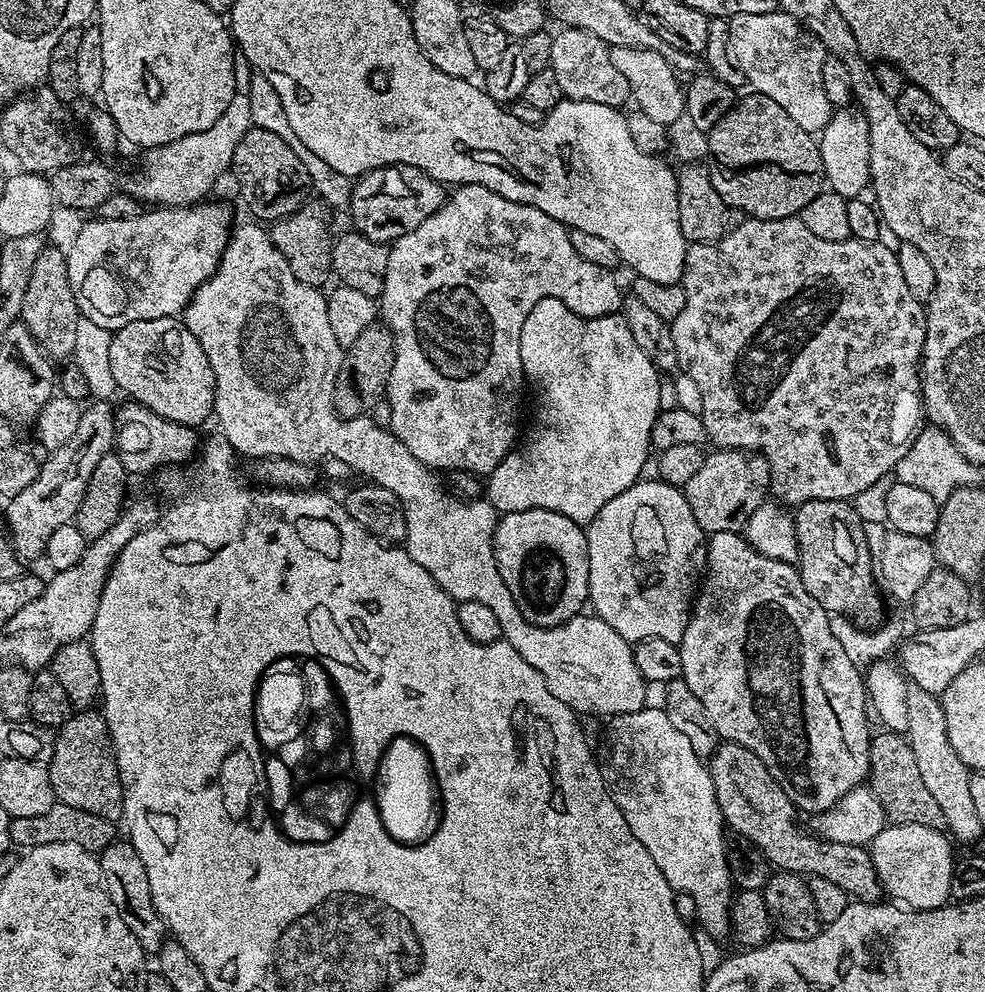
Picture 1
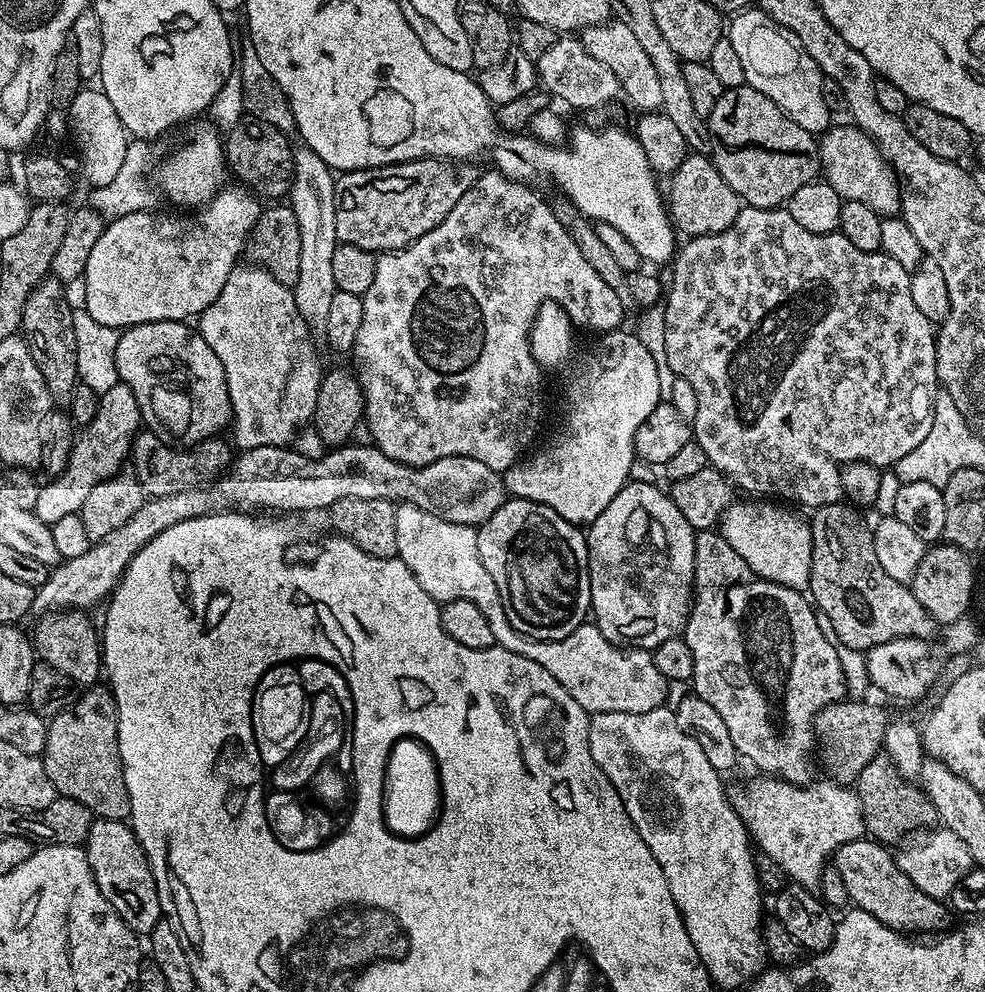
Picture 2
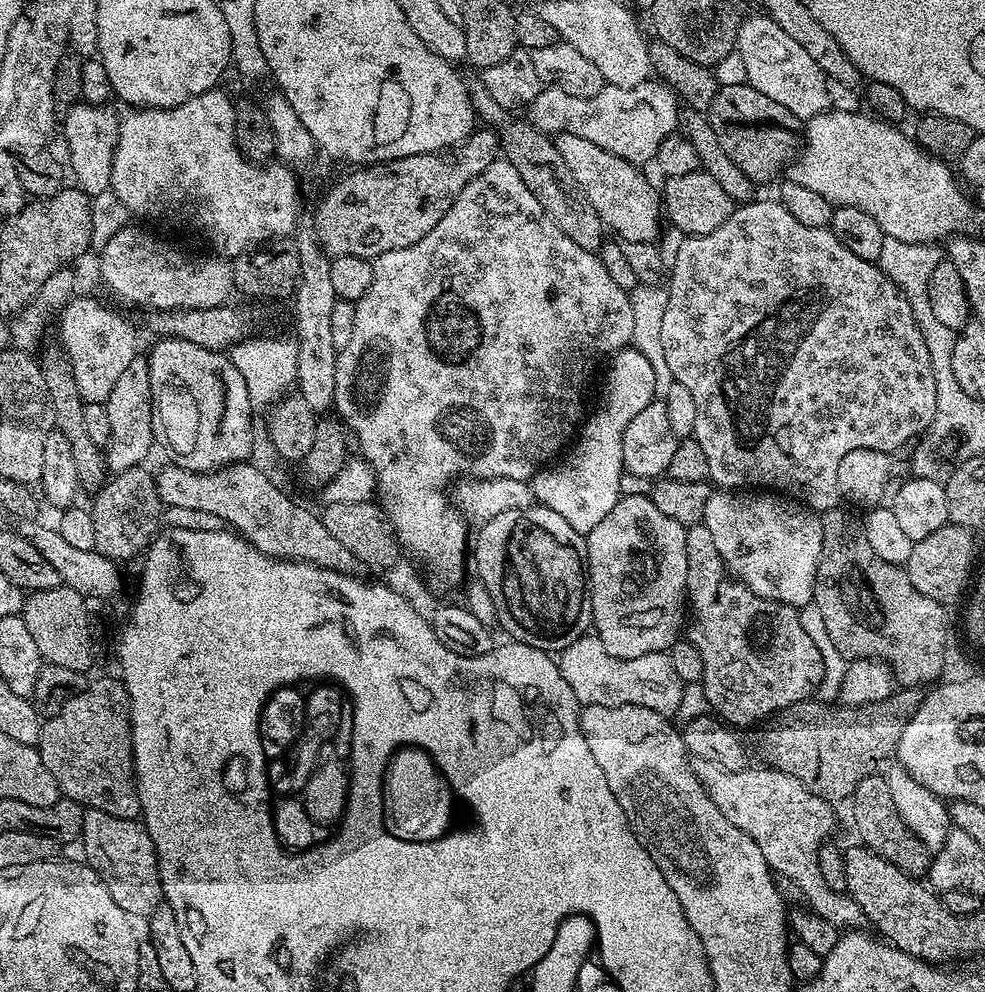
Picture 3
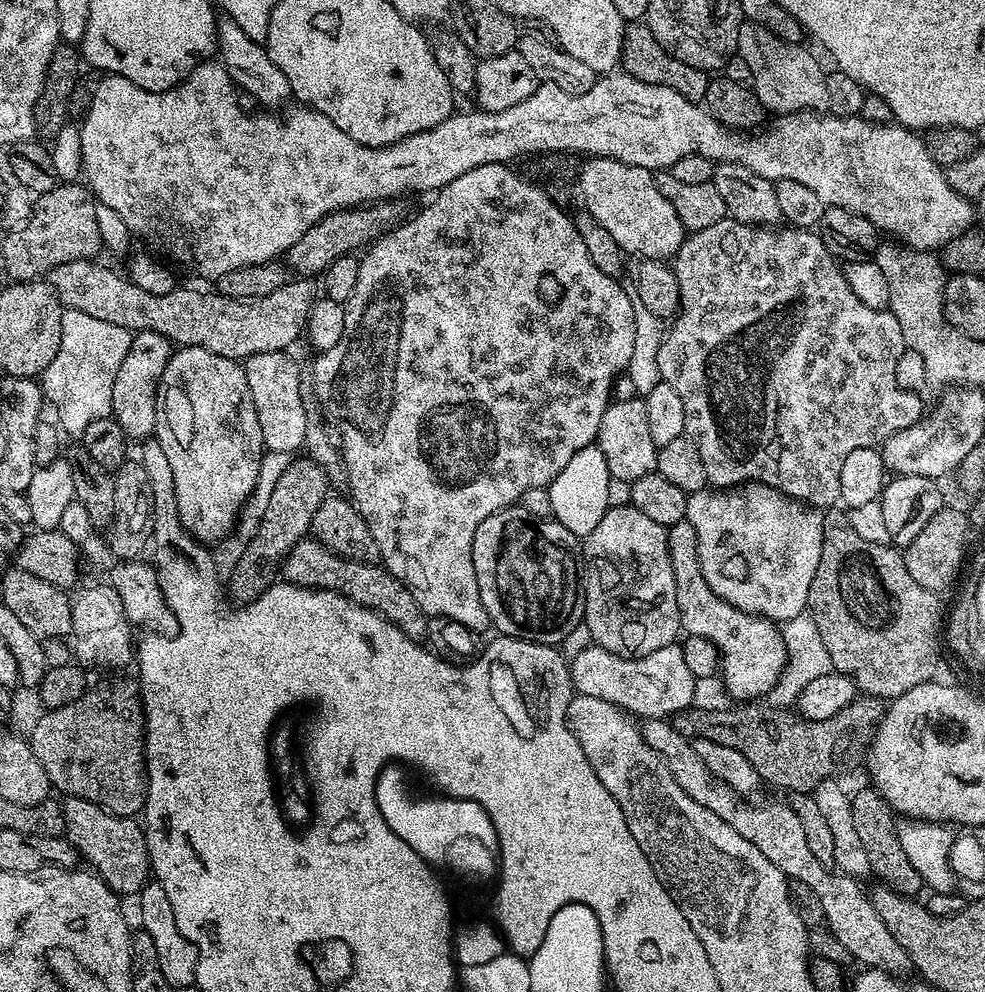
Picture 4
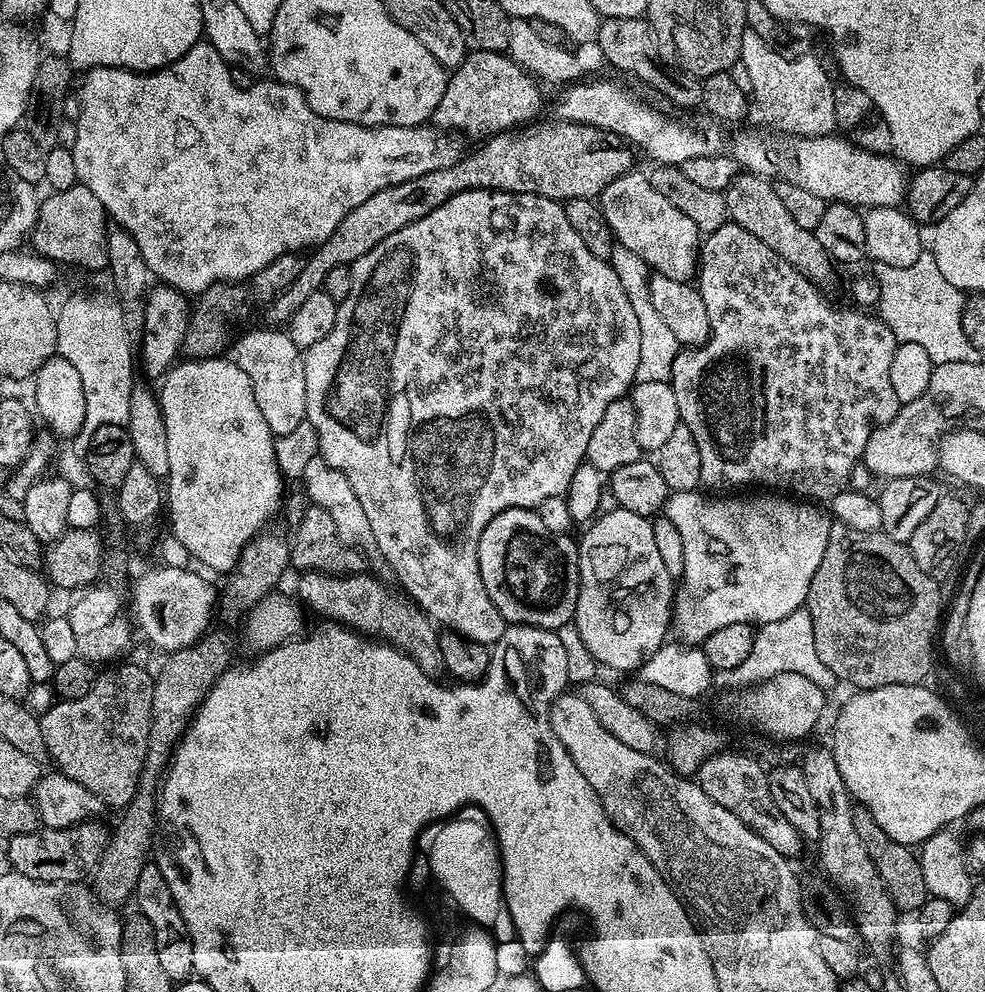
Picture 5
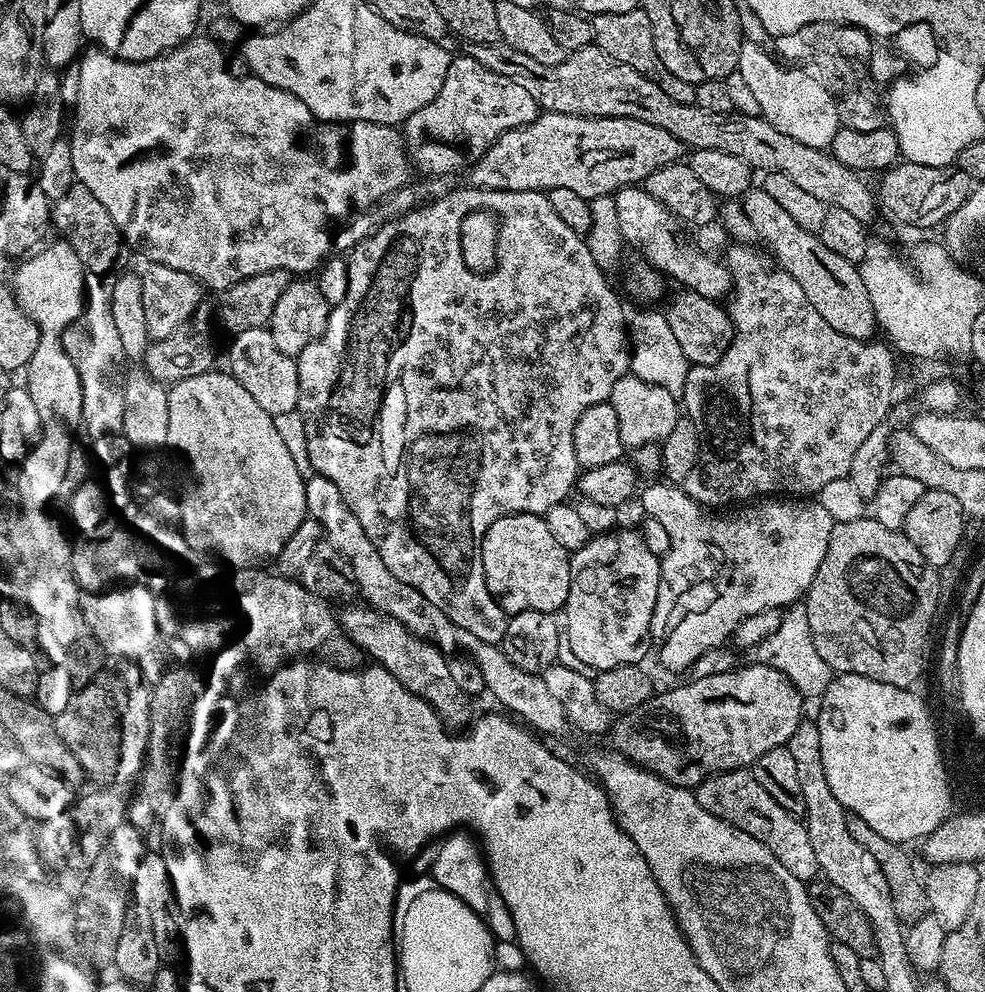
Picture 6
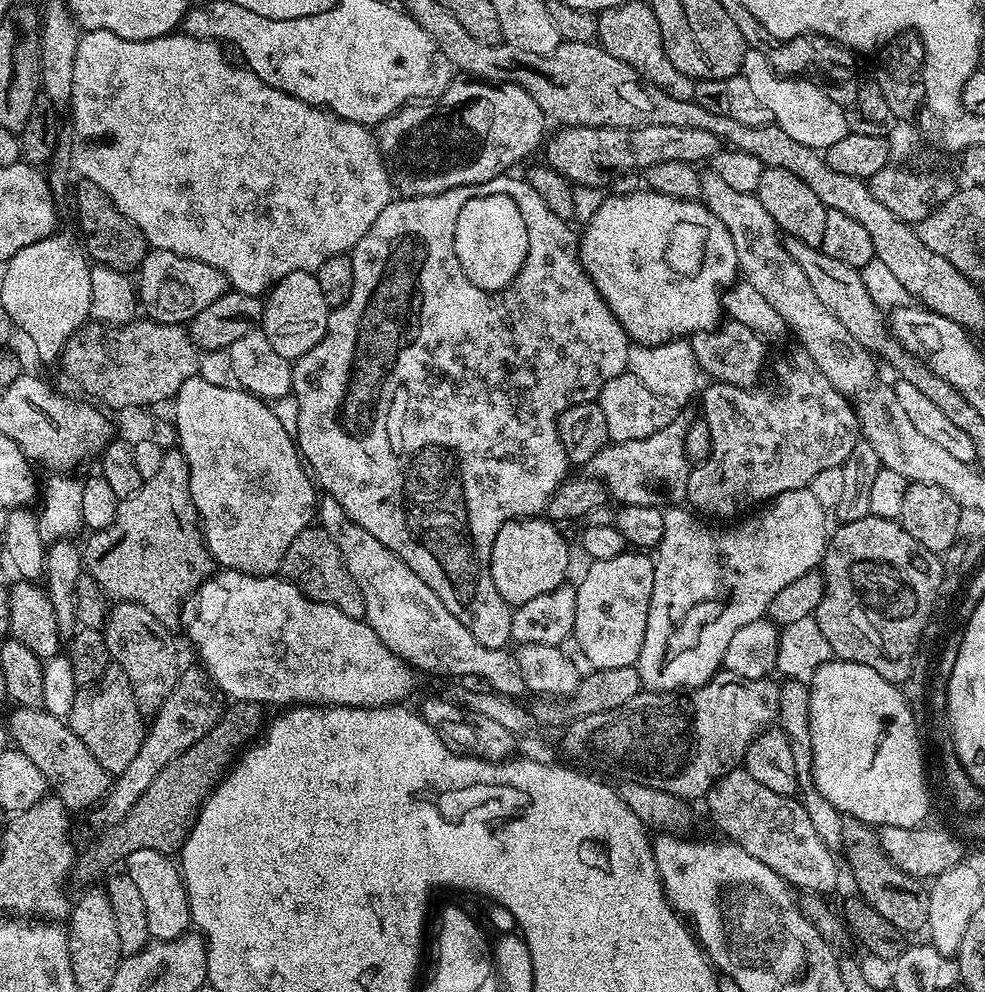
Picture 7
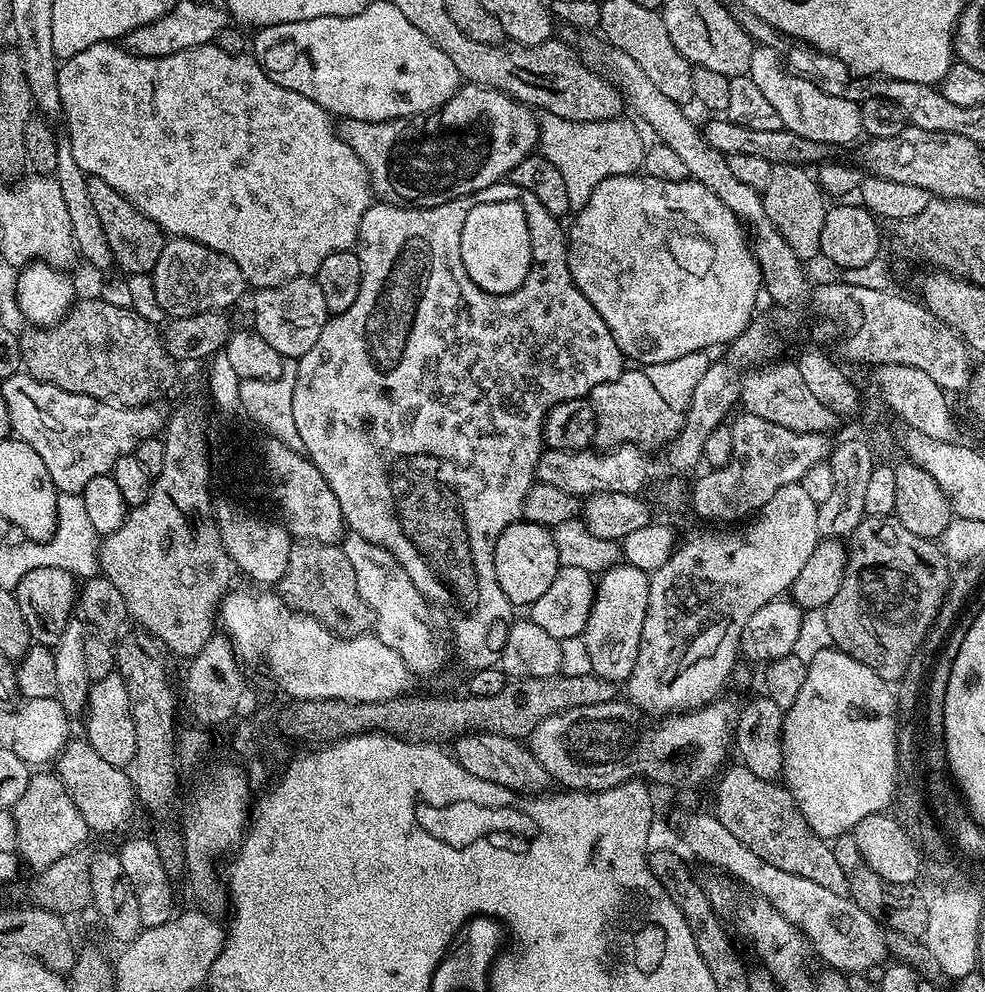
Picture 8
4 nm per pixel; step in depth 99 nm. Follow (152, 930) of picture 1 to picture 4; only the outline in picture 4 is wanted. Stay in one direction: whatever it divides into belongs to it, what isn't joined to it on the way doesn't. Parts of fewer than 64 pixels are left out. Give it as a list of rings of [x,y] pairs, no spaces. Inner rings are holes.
[[[77,796],[67,797],[63,801],[64,827],[66,838],[76,847],[77,853],[89,860],[91,867],[97,876],[121,897],[135,897],[144,889],[145,884],[150,880],[150,861],[148,859],[148,841],[144,839],[144,830],[139,823],[131,816],[116,816],[107,812],[102,806],[90,802],[86,798]]]

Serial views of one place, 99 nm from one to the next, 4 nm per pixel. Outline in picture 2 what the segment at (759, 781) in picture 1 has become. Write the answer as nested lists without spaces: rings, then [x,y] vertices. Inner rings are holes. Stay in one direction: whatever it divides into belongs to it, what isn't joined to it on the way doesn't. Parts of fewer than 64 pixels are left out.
[[[861,838],[846,842],[834,854],[834,867],[838,874],[842,874],[849,901],[866,914],[874,914],[874,918],[887,928],[903,930],[908,934],[936,934],[949,927],[949,909],[945,905],[944,909],[937,897],[922,894],[922,890],[918,890],[918,886],[902,874],[895,855],[880,841]]]

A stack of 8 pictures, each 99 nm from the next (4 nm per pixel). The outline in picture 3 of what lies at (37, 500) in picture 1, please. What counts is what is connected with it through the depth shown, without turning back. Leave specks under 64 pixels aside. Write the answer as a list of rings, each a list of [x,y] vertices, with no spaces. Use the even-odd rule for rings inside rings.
[[[137,354],[118,375],[106,401],[110,418],[110,438],[106,445],[106,468],[109,473],[125,472],[145,463],[154,440],[154,409],[150,390],[150,370],[147,359]]]

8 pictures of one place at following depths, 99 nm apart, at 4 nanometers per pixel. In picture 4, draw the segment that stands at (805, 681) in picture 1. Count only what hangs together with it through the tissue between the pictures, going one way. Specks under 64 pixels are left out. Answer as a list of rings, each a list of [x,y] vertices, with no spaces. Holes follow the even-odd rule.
[[[688,520],[669,524],[667,530],[681,629],[689,636],[714,642],[720,652],[718,672],[733,701],[756,702],[767,697],[772,687],[779,682],[788,662],[787,648],[777,621],[743,612],[724,601],[707,585],[696,549],[694,526]]]

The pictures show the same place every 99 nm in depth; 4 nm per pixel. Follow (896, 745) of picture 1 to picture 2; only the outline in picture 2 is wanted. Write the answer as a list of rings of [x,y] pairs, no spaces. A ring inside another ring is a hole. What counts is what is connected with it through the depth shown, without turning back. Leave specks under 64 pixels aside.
[[[879,754],[870,759],[854,781],[854,791],[862,806],[867,835],[885,846],[899,845],[913,832],[937,827],[936,811],[928,795],[898,771],[886,755]]]

